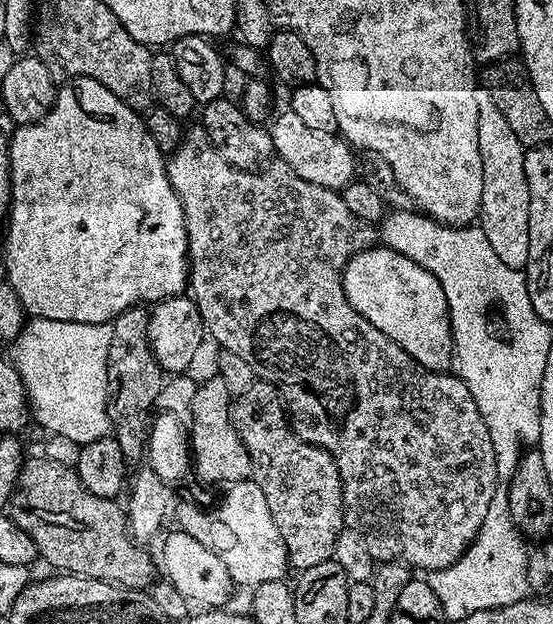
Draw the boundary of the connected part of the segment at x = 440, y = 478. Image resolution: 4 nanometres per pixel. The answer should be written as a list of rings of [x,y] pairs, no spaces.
[[[195,124],[190,130],[188,127],[182,133],[181,142],[175,148],[175,152],[168,155],[167,169],[171,188],[175,188],[179,196],[179,204],[185,217],[189,245],[187,286],[194,304],[201,313],[201,323],[205,325],[208,337],[213,337],[221,350],[229,350],[242,360],[247,360],[247,364],[251,364],[260,381],[269,382],[277,387],[289,415],[289,425],[295,433],[307,444],[322,446],[335,460],[343,488],[345,526],[363,536],[367,552],[371,552],[374,563],[403,562],[414,571],[422,572],[455,564],[455,560],[462,558],[469,545],[477,538],[479,528],[483,528],[483,519],[487,517],[487,508],[491,508],[491,500],[495,496],[498,484],[495,448],[491,432],[479,408],[475,408],[471,392],[467,392],[467,384],[463,384],[463,380],[458,378],[456,373],[423,368],[423,364],[419,364],[406,350],[399,348],[399,344],[387,340],[387,336],[383,336],[379,328],[363,320],[363,316],[359,316],[359,312],[351,308],[343,292],[343,272],[347,263],[356,254],[374,245],[374,227],[359,216],[355,216],[355,212],[347,208],[338,191],[328,190],[319,184],[311,184],[311,180],[303,180],[303,176],[297,175],[285,162],[270,161],[256,172],[240,170],[227,164],[227,160],[217,154],[201,124]]]

